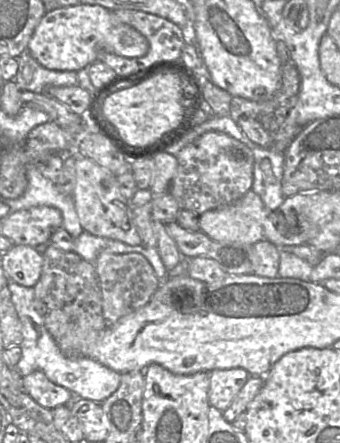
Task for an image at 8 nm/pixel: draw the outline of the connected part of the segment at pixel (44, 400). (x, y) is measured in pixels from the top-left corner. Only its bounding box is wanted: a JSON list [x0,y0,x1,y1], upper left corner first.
[23,371,74,409]

